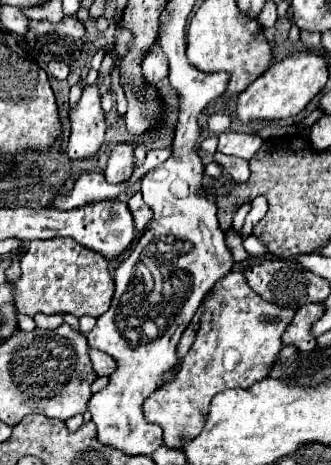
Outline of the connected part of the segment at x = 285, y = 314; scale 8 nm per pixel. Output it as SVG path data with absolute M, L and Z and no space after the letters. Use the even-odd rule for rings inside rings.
M240 271L220 277L202 299L202 317L194 345L182 361L176 377L158 387L144 401L144 417L164 429L164 445L176 449L178 435L198 435L212 397L224 389L250 387L268 377L270 367L282 349L282 333L292 321L294 309L276 307L260 299Z

